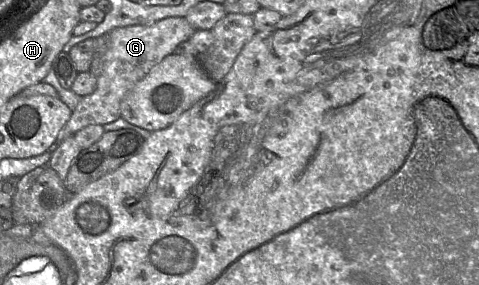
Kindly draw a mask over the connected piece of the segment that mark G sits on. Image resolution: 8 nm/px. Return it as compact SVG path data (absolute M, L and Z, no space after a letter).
M168 17L150 25L132 25L127 27L114 28L108 33L108 48L105 53L97 59L94 74L97 77L97 87L89 95L82 97L66 125L59 132L54 146L58 146L64 139L74 136L76 132L88 125L105 125L121 117L120 103L126 94L144 78L150 70L161 62L166 56L175 53L176 47L187 41L195 29L185 17Z

